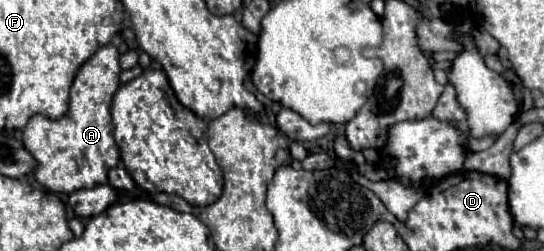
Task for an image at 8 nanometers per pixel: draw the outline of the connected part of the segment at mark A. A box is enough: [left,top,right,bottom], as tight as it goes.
[24,43,120,195]

